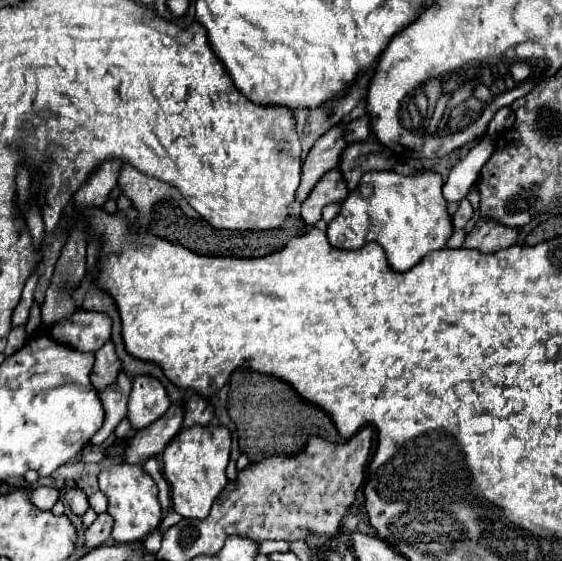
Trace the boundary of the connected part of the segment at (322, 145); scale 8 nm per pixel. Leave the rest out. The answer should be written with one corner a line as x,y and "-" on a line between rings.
342,125
332,127
314,143
302,165
302,179
300,187
296,189
296,203
302,203
310,195
310,191
326,171
338,167
340,153
344,151
344,147
346,141
342,139

